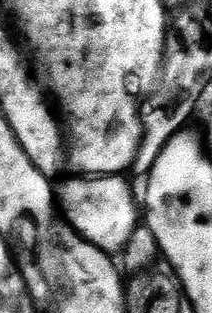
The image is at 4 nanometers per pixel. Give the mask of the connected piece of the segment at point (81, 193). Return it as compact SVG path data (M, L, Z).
M123 175L114 176L92 176L91 178L68 178L64 185L58 188L58 208L63 219L71 224L77 236L84 237L94 246L109 254L123 253L132 240L132 233L138 227L136 212L138 216L138 200L132 197L132 188L124 181Z

